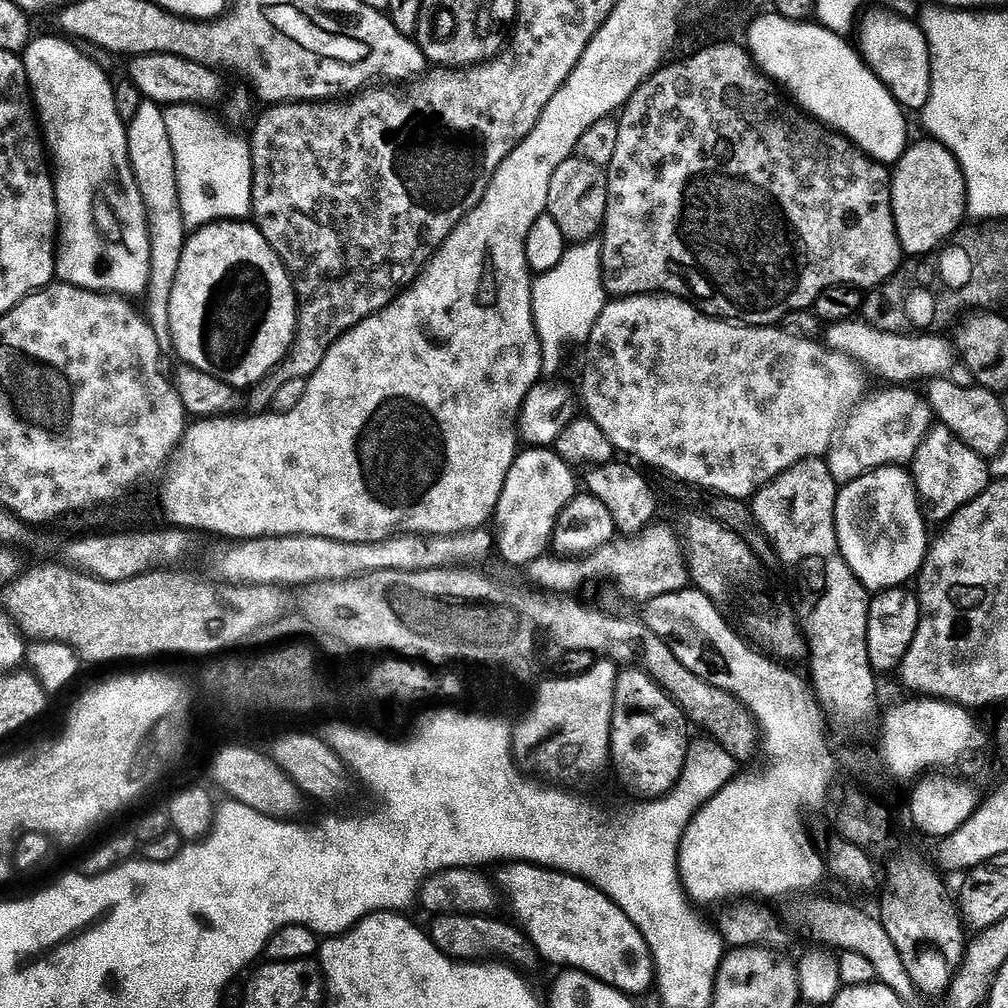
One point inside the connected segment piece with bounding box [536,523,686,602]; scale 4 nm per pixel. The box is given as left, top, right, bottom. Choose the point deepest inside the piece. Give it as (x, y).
(647, 564)

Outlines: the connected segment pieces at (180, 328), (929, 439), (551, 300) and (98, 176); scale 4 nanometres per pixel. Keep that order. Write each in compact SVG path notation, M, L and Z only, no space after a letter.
M217 222L197 228L185 239L182 260L170 294L166 325L183 363L213 375L234 389L263 385L288 359L296 341L298 297L280 256L252 222Z
M933 426L928 429L924 441L918 446L916 457L910 462L910 475L927 519L940 526L955 512L962 510L962 506L974 502L978 494L987 490L990 464L985 457L970 450L970 446L966 446L966 442L962 442L949 428Z
M594 241L578 242L574 247L567 247L562 262L554 269L537 275L533 281L532 318L537 335L543 339L543 369L547 375L560 370L562 354L557 346L562 340L566 344L585 343L608 301L603 278L603 245Z
M37 35L28 41L22 53L42 139L54 169L58 217L56 276L65 284L91 292L106 292L123 298L140 296L143 292L145 295L152 282L148 215L132 173L128 130L115 105L114 84L82 49L75 48L80 46L60 36Z

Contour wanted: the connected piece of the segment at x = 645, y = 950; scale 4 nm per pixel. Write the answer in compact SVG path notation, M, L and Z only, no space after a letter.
M513 860L499 865L496 884L502 895L508 899L508 908L516 915L515 923L522 929L525 937L552 964L564 964L565 969L585 972L610 988L620 992L637 994L654 984L654 965L652 951L644 940L644 935L630 922L623 907L611 900L602 890L589 884L582 877L544 868L541 864L525 864L523 860Z

